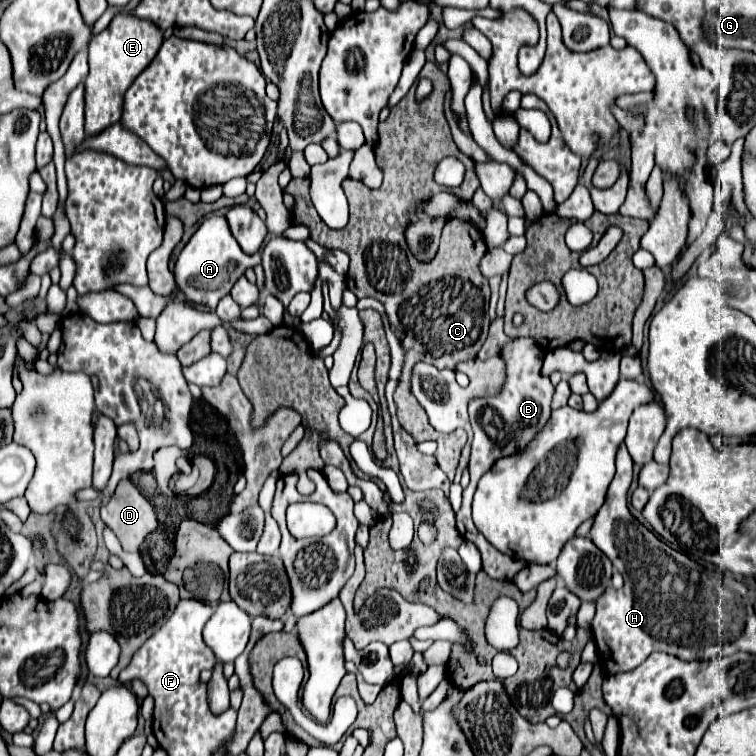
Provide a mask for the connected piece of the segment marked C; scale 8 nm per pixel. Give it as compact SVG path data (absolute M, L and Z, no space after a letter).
M425 63L421 75L433 81L433 93L423 103L415 103L417 83L413 83L409 93L391 109L405 111L405 121L399 119L389 125L385 121L379 127L379 137L409 137L409 145L415 145L415 165L401 155L389 155L385 159L385 179L379 189L369 189L361 181L347 177L343 181L343 189L349 199L347 227L341 231L331 231L321 217L317 217L317 211L309 199L309 179L291 179L285 187L285 193L295 199L293 223L309 227L315 243L327 249L343 249L351 255L347 287L357 297L375 297L385 305L391 329L407 349L403 373L411 373L419 361L431 361L439 367L453 367L453 361L475 359L489 331L489 315L485 311L489 307L491 291L479 269L479 263L487 251L483 233L469 223L447 223L441 237L441 253L429 265L415 261L405 243L405 229L413 219L417 219L417 207L435 195L433 173L441 159L457 157L465 165L465 179L461 187L453 189L453 195L459 199L469 201L481 185L475 173L475 161L457 149L445 119L443 103L445 93L449 91L447 75L437 67L437 63Z

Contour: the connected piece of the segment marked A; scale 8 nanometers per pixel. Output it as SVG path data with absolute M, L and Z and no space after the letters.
M207 217L177 257L175 271L173 271L175 287L189 301L203 303L203 305L215 309L219 299L231 291L231 287L245 273L245 269L255 267L259 263L261 263L261 255L245 255L241 251L241 247L229 233L225 217Z

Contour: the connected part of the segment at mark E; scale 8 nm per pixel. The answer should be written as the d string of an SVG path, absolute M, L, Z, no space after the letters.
M113 17L109 27L97 33L89 43L89 75L85 79L85 133L99 135L121 119L121 103L127 87L153 61L163 35L153 23L137 17Z

